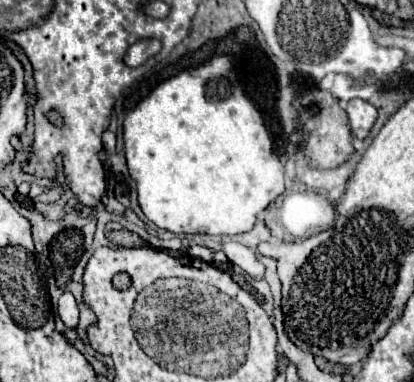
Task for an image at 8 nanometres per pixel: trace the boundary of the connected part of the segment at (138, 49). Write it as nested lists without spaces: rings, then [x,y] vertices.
[[[146,38],[146,40],[138,40],[136,44],[132,44],[124,56],[124,62],[128,66],[140,66],[144,64],[146,60],[150,60],[152,56],[156,56],[160,52],[160,42],[154,40],[154,38]]]

